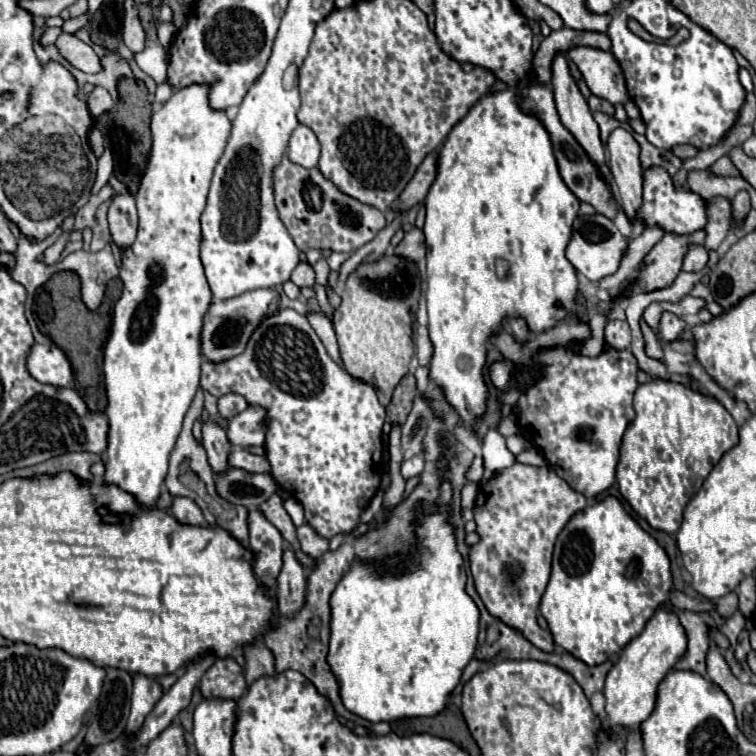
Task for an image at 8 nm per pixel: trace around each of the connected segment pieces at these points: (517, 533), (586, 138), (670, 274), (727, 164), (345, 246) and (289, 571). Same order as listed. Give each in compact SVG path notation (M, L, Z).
M517 462L511 468L499 472L495 478L491 478L487 484L479 488L479 496L475 502L475 522L477 522L477 534L481 536L481 540L469 552L471 572L475 578L477 592L485 602L485 606L489 608L489 612L493 612L493 616L505 620L505 624L513 628L521 628L523 636L543 652L555 652L555 642L551 632L539 628L537 624L539 602L549 582L553 544L561 528L569 522L569 518L581 512L585 506L587 506L585 496L581 496L579 492L573 492L569 484L565 484L565 480L561 480L549 466L537 468L537 466L525 466Z
M555 54L553 62L551 62L551 84L553 84L553 100L555 100L555 108L557 114L563 122L563 126L575 136L575 140L585 148L585 152L589 152L589 156L593 156L593 160L597 160L597 166L601 168L601 172L605 172L605 176L609 176L609 170L605 166L605 150L599 138L599 126L591 116L591 110L587 106L587 100L583 98L583 94L579 92L573 76L569 74L569 66L567 66L567 56L565 54Z
M703 230L693 232L693 236L663 236L663 240L655 244L643 258L643 264L637 268L635 278L629 284L621 286L619 292L611 296L611 302L615 302L617 298L629 298L637 286L641 292L653 292L671 286L681 272L685 248L689 244L703 244L703 240Z
M727 156L719 158L719 160L715 162L715 166L711 168L711 172L713 172L713 174L719 174L719 176L741 176L739 170L733 166L733 162L731 162Z
M287 154L273 170L273 190L279 218L291 234L295 246L303 252L317 248L351 254L371 242L385 226L385 216L381 210L343 194L331 180L321 174L319 168L303 168L291 162Z
M287 548L283 554L283 570L277 586L277 608L283 616L293 616L303 608L305 602L305 572L293 550Z

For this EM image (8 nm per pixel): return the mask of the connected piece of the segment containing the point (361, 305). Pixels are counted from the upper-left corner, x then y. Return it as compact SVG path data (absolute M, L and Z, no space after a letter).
M385 254L383 258L361 264L351 272L341 298L343 302L335 310L333 326L345 370L353 378L369 382L377 390L379 402L389 406L393 388L409 372L409 362L415 356L413 322L421 300L419 268L409 258Z

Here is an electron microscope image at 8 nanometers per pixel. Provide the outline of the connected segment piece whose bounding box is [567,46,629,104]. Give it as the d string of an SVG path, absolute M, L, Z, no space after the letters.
M575 46L567 54L577 64L595 96L605 98L611 104L625 104L629 100L621 66L611 52L589 46Z

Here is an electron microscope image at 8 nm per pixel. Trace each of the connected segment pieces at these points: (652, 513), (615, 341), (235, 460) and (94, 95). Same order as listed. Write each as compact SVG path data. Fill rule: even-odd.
M649 378L645 384L639 384L633 408L637 416L623 434L621 460L617 464L619 492L655 530L675 534L681 526L685 504L693 494L697 494L697 488L701 488L705 476L713 470L713 464L717 464L717 460L721 460L721 456L737 444L737 424L717 398L701 394L685 384L661 378Z
M621 320L607 322L607 326L605 326L605 344L611 346L611 348L617 348L617 350L629 348L629 344L631 344L629 324L621 322Z
M239 450L239 452L231 452L229 456L229 466L233 468L241 468L253 474L265 474L271 470L271 464L267 460L267 456L255 456L247 450Z
M95 88L89 96L87 96L87 104L91 108L91 114L97 118L99 114L105 114L105 112L111 112L115 110L115 102L113 98L109 96L109 92L105 88Z

